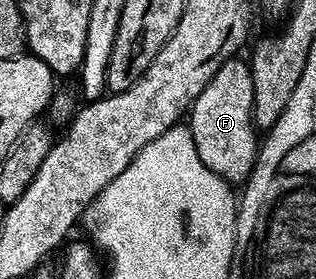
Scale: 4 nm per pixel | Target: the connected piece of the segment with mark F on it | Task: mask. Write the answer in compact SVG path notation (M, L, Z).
M234 58L219 66L209 85L201 91L199 98L195 98L187 113L187 127L193 136L195 150L199 150L203 166L233 186L245 184L257 161L259 132L253 123L254 98L249 65L244 59Z

